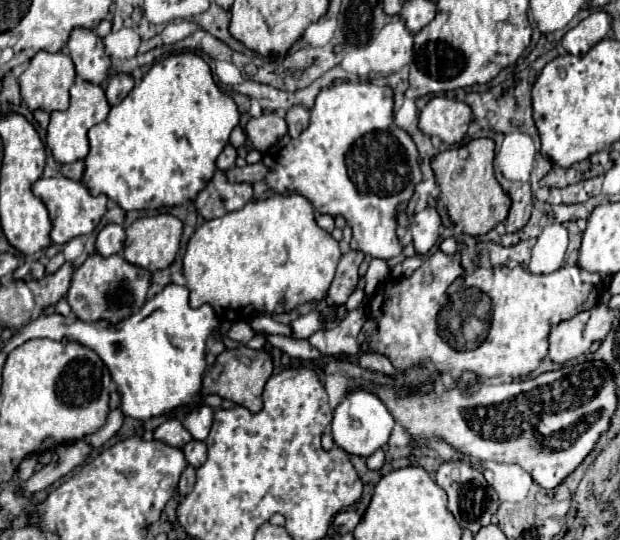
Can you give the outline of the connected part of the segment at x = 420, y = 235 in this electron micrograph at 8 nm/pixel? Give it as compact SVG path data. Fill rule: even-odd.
M424 208L412 218L410 232L414 236L414 248L418 254L426 254L438 240L440 216L434 208Z

